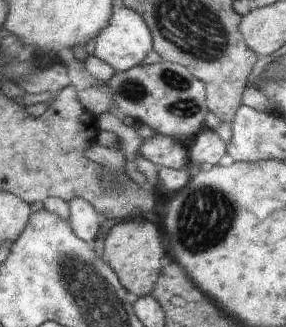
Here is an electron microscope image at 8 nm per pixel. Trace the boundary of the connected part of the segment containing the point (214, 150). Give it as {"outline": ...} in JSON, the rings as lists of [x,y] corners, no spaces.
{"outline":[[[205,127],[196,135],[190,158],[203,166],[215,166],[226,153],[227,143],[218,136],[216,131]]]}

